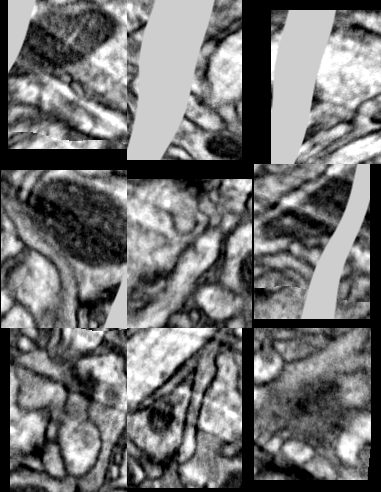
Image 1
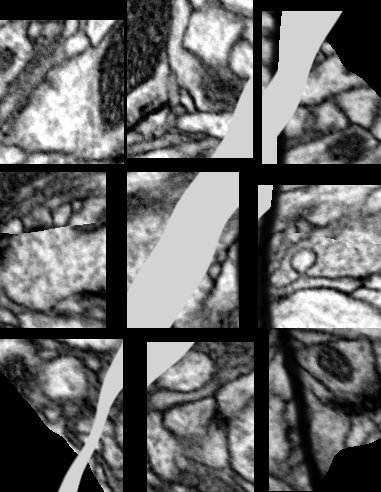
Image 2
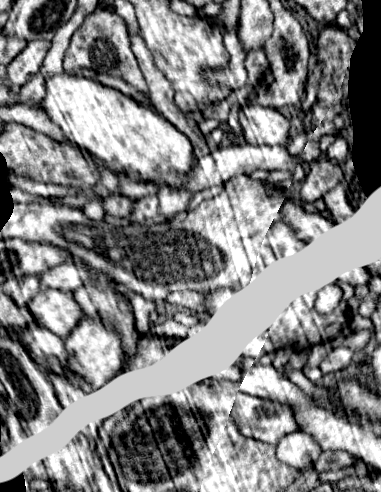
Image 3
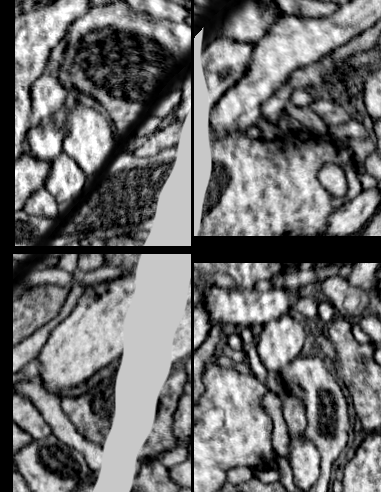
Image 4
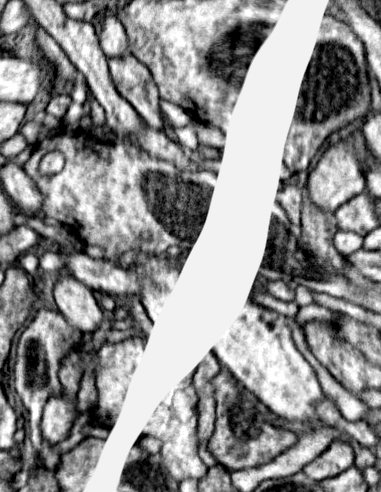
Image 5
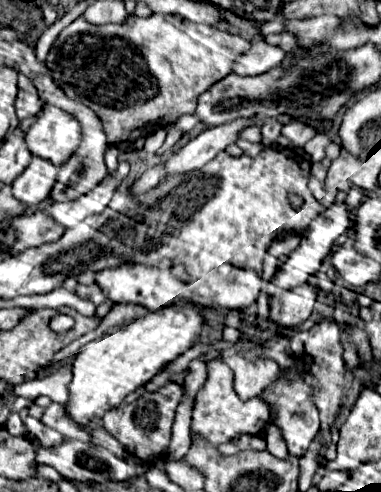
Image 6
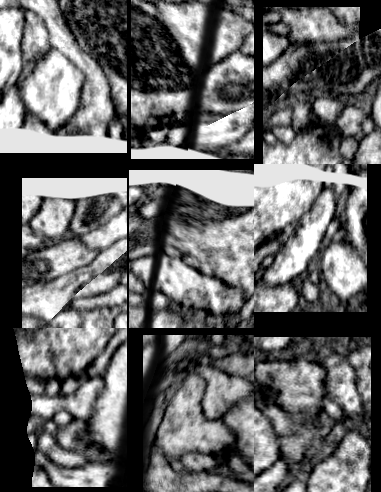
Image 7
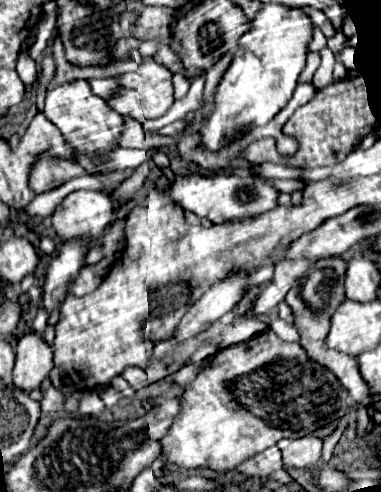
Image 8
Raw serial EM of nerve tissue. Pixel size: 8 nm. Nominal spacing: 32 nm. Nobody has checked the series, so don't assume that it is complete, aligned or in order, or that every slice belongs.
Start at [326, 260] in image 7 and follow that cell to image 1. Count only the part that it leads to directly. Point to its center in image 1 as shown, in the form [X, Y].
[220, 304]

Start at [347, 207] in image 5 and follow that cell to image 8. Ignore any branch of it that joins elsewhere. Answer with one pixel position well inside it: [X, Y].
[362, 281]

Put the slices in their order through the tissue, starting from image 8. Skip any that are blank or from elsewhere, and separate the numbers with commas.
8, 2, 7, 6, 1, 3, 4, 5

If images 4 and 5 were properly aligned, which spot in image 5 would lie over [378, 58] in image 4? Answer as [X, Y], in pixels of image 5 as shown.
[28, 52]

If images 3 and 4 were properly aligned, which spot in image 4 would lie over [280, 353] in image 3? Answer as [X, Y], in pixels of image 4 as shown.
[270, 135]

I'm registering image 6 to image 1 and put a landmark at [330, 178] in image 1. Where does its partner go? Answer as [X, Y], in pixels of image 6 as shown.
[113, 210]

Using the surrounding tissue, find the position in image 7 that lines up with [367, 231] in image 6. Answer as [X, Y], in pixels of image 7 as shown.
[355, 221]

